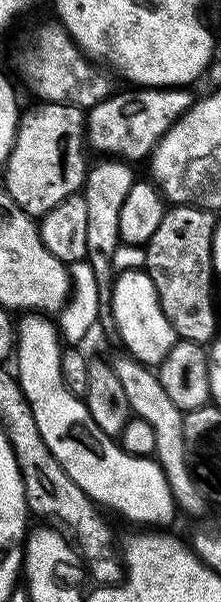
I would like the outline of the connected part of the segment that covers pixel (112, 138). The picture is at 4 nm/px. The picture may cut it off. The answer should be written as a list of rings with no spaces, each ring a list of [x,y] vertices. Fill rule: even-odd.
[[[133,87],[130,90],[130,93],[114,92],[88,109],[85,113],[85,139],[92,152],[94,149],[97,153],[103,153],[99,155],[108,155],[126,163],[138,163],[137,161],[144,157],[146,160],[152,154],[153,148],[160,143],[165,132],[194,105],[195,97],[185,87]]]

